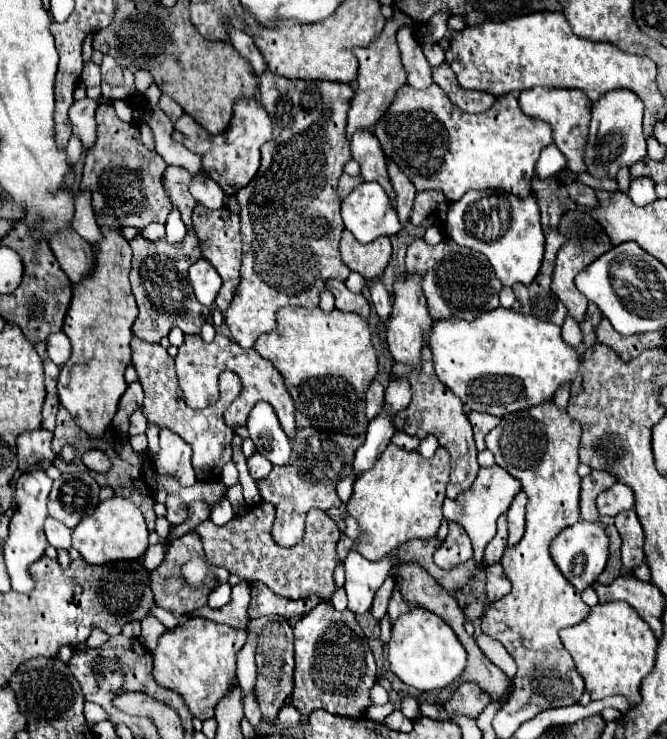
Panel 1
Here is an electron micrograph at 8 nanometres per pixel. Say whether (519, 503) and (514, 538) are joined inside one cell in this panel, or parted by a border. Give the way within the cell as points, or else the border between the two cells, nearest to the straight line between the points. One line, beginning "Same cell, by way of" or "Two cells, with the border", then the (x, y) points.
Same cell, by way of (517, 521)

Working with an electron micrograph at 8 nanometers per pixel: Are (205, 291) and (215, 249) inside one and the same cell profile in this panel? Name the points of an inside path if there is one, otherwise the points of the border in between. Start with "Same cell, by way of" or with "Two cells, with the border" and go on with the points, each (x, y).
Two cells, with the border (203, 257), (216, 268), (223, 280), (222, 287), (216, 296), (214, 307)

